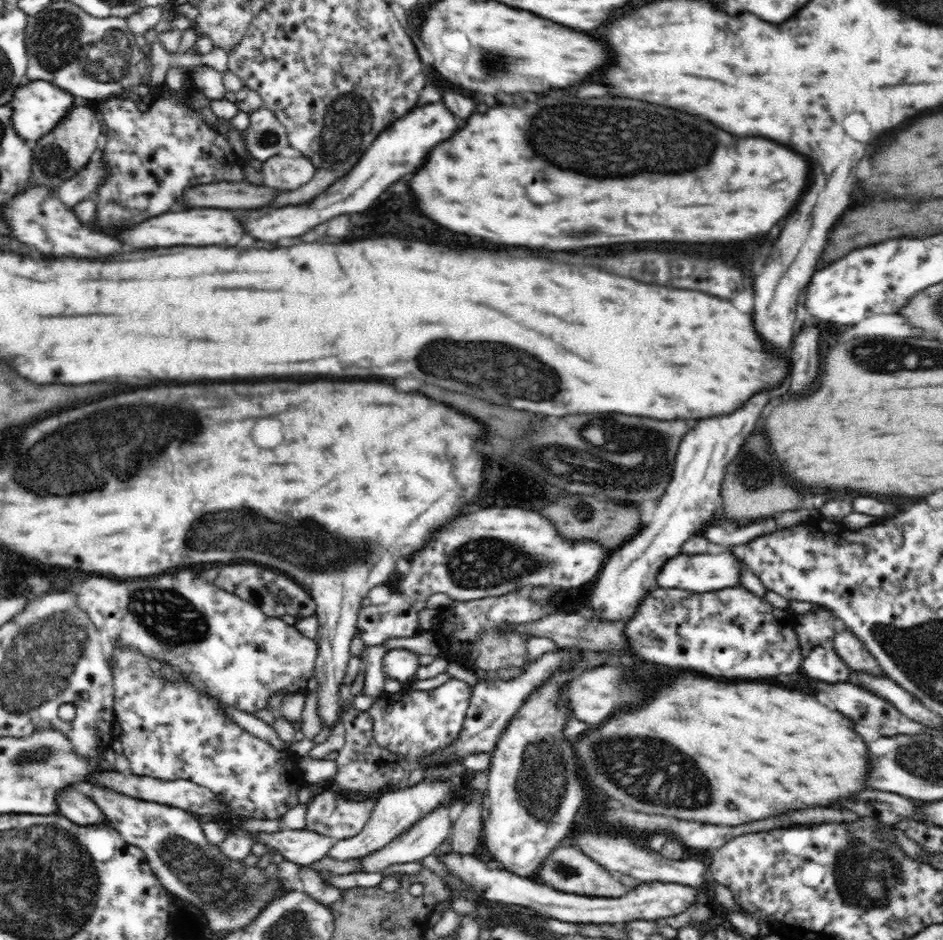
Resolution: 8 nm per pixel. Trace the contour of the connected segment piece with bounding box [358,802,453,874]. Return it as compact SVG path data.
M453 802L433 808L428 814L418 820L414 826L396 836L394 840L390 840L384 848L380 848L380 850L376 850L372 854L366 854L364 858L358 858L358 861L362 863L362 871L385 874L391 871L395 864L420 861L426 856L435 853L440 844L449 837L448 834L450 834L450 828L452 828L453 824L453 821L450 820L450 808L452 808L452 805Z

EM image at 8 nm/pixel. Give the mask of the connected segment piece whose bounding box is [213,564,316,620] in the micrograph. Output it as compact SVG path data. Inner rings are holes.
M228 564L228 566L220 568L218 578L215 578L213 582L218 588L247 600L248 603L255 605L270 617L281 618L289 615L300 620L305 617L316 616L316 604L305 588L300 588L296 582L292 582L290 578L286 578L282 574L270 572L264 566Z

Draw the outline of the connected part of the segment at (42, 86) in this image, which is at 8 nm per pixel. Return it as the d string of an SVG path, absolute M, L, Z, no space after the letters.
M30 80L28 84L16 88L9 104L12 106L12 123L16 134L32 145L36 140L50 135L62 123L74 106L74 98L47 80Z

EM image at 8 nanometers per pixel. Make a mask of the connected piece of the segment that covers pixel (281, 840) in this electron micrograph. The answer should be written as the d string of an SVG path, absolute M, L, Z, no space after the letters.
M284 827L273 835L262 831L246 833L250 833L256 839L256 843L267 844L270 850L279 852L285 860L290 860L300 867L308 867L326 858L328 851L335 844L332 837L312 832L307 828L290 830Z

